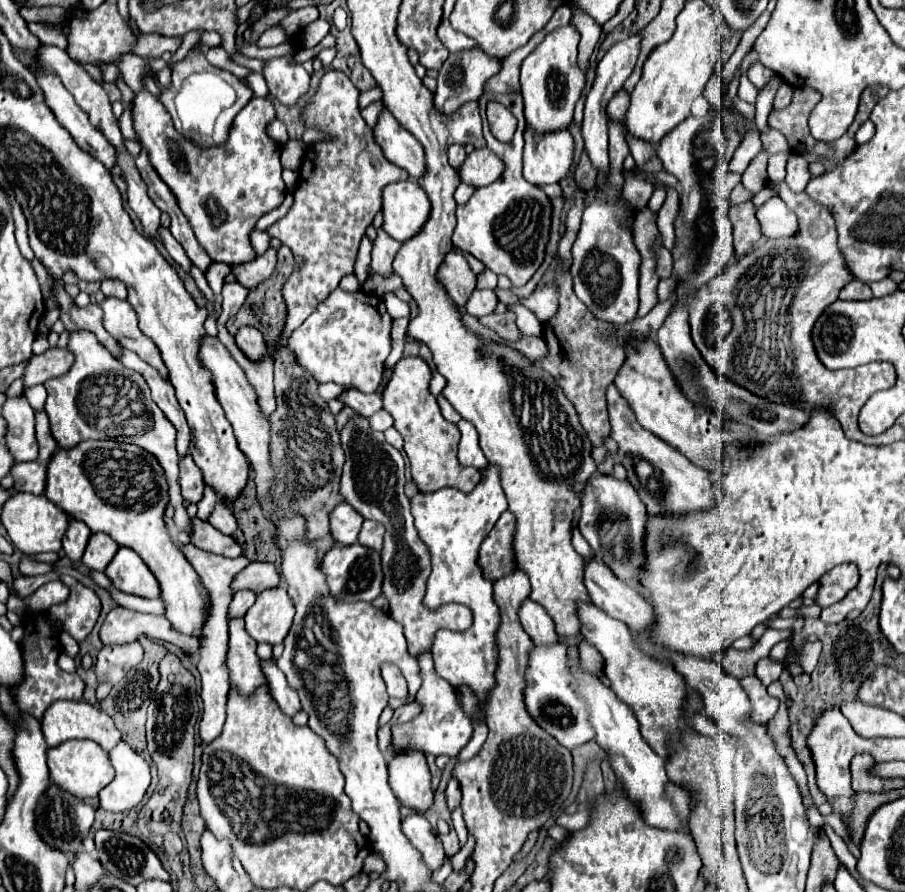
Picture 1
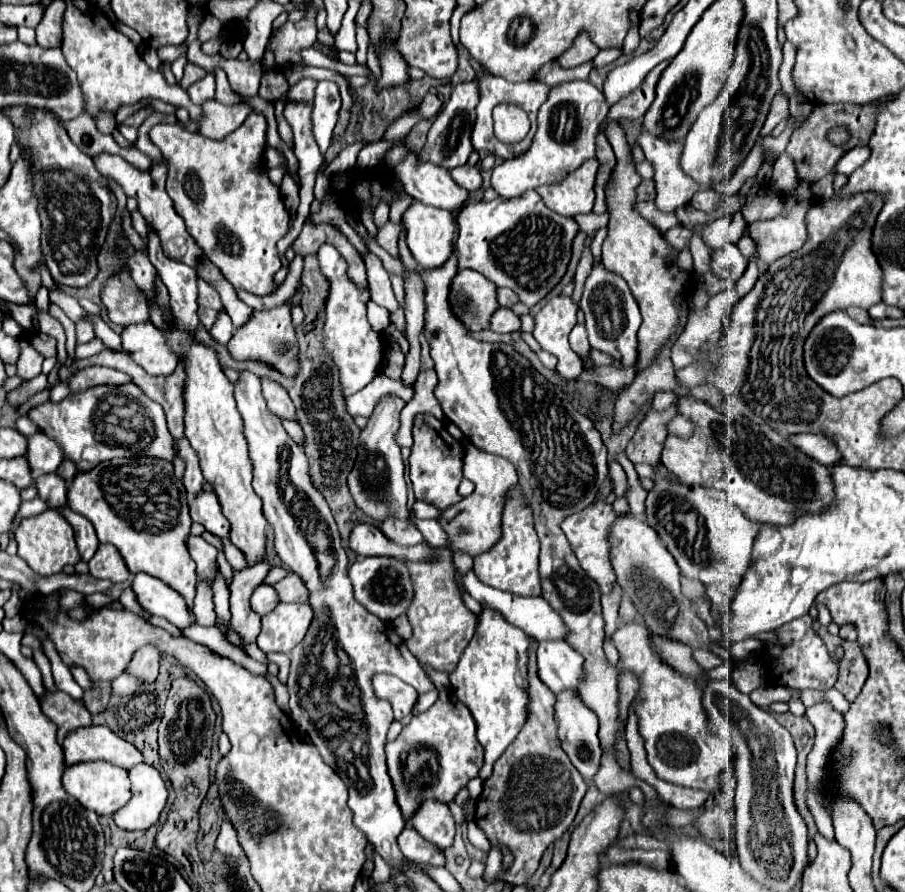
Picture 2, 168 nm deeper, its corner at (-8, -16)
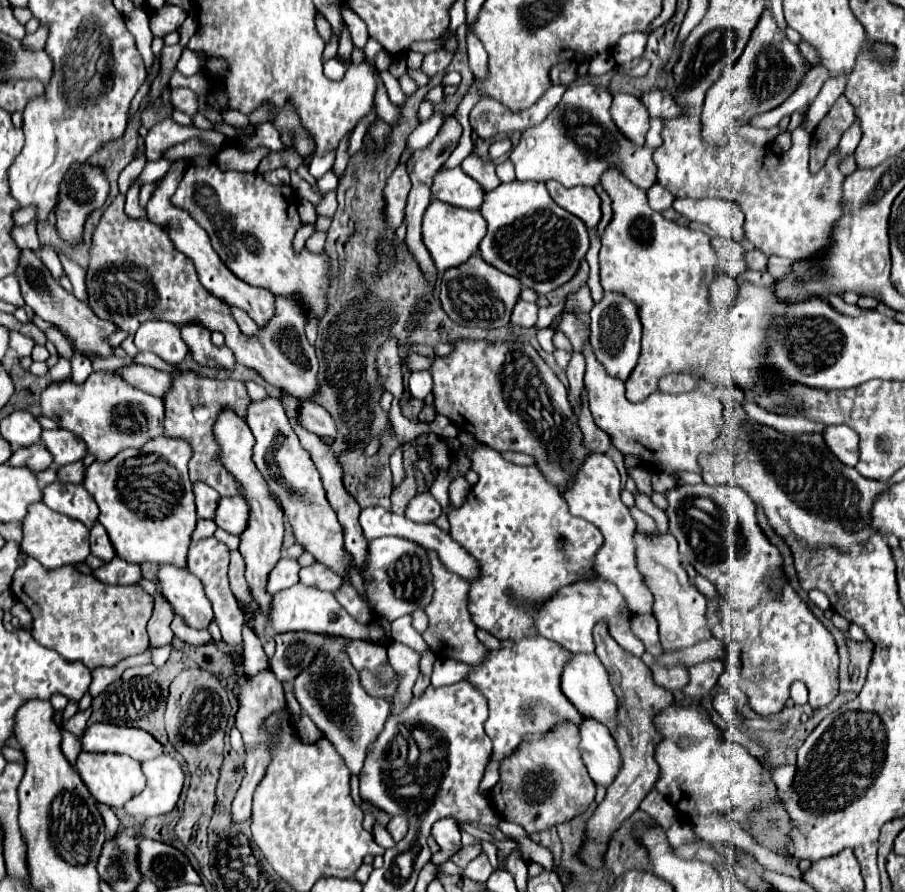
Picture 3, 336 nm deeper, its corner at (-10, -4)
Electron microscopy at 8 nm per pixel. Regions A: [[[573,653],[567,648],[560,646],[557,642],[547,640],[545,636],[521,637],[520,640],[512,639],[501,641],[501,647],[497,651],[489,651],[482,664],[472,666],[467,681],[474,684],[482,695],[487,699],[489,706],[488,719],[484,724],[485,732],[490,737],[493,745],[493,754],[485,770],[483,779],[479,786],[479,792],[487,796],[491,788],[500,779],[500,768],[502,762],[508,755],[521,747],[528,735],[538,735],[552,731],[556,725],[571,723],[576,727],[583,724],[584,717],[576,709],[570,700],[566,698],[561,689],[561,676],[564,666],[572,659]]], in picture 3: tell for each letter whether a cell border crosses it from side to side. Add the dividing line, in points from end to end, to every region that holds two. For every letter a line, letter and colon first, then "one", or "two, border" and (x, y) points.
A: one

